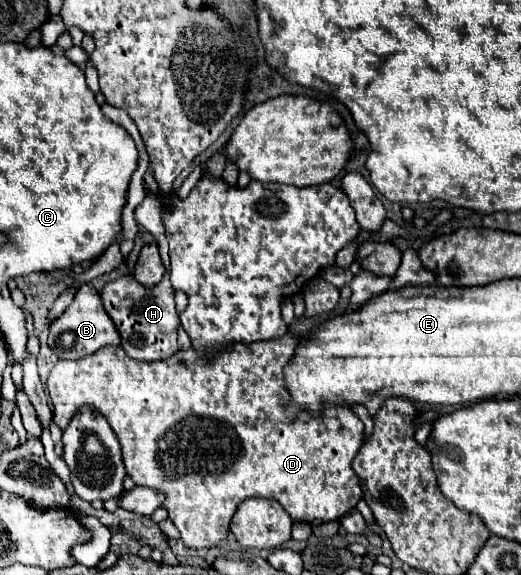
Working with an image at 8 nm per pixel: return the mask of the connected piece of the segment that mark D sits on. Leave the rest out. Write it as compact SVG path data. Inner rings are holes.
M286 335L280 339L266 341L266 343L254 343L254 347L230 347L230 351L226 351L226 355L222 355L222 359L218 359L218 363L198 363L198 355L194 355L194 351L190 351L190 349L178 351L170 359L164 359L162 363L138 363L138 361L130 359L126 355L126 351L122 351L122 347L104 347L102 351L98 351L96 355L90 355L86 359L58 361L46 381L46 389L48 389L52 405L54 405L54 423L64 431L66 425L72 421L72 417L82 407L90 407L92 411L102 415L110 423L110 427L114 429L114 433L120 441L122 453L126 457L126 471L134 479L134 483L144 485L144 487L154 487L154 489L166 493L164 507L168 509L172 523L178 527L182 541L188 547L204 549L204 547L214 547L220 541L224 541L226 535L230 533L228 527L230 527L232 515L236 513L238 505L250 497L270 497L270 499L274 497L274 501L278 501L290 513L290 517L294 521L302 521L302 523L314 523L316 519L318 521L338 521L346 513L350 513L358 503L360 481L352 469L352 461L364 443L364 423L348 407L330 407L330 411L326 411L326 415L322 415L322 419L302 419L302 415L290 415L290 409L284 407L286 405L286 387L282 385L282 367L286 365L286 359L290 355L294 355L296 345L298 345L298 337Z

